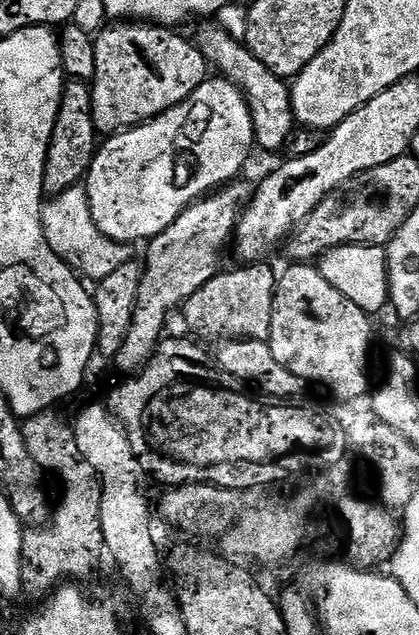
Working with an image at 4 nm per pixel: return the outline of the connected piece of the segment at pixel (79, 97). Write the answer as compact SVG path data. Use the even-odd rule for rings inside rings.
M72 80L64 86L62 97L59 99L58 116L62 124L64 122L74 127L71 130L56 128L48 140L48 158L44 162L44 188L52 196L75 187L87 174L88 166L92 162L98 131L92 125L92 95L83 81ZM92 141L94 141L93 146Z

